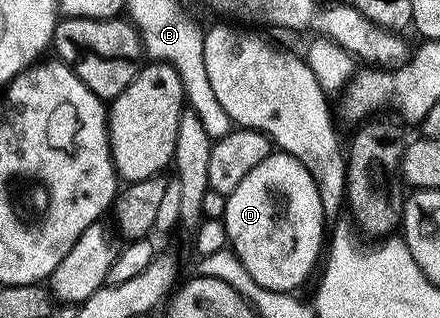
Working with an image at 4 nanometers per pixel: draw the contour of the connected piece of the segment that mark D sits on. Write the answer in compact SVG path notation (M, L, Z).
M271 153L264 164L244 176L244 184L228 197L224 223L232 252L248 268L248 276L265 290L298 292L323 261L328 221L320 194L312 176L290 154Z

